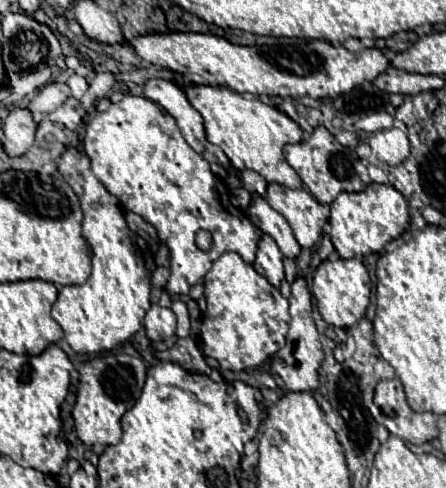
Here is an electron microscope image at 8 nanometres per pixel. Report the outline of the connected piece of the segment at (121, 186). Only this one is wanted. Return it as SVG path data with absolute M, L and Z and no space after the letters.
M125 95L121 103L113 103L105 113L97 113L91 123L87 125L87 135L83 141L85 153L91 159L91 171L101 179L101 183L119 197L123 207L129 211L141 215L145 221L157 227L159 237L163 243L167 243L171 251L171 277L167 281L165 291L169 295L185 295L189 289L197 283L203 281L205 273L211 267L211 257L209 253L201 251L195 245L195 233L199 229L205 229L213 235L213 251L237 251L247 263L253 263L255 259L255 249L257 249L257 235L261 231L251 223L249 217L241 217L237 213L229 213L221 207L219 195L215 193L215 185L209 183L209 179L215 179L215 175L209 171L209 163L197 155L187 141L183 139L175 119L161 111L159 105L145 97L135 97L135 95Z

